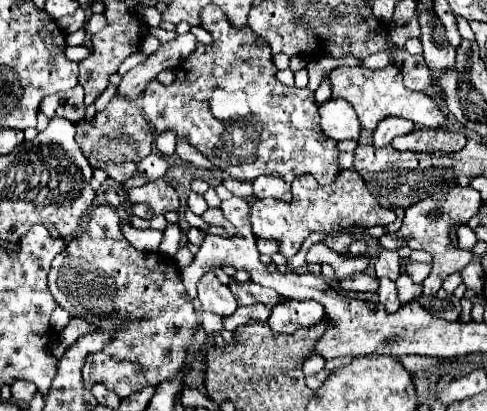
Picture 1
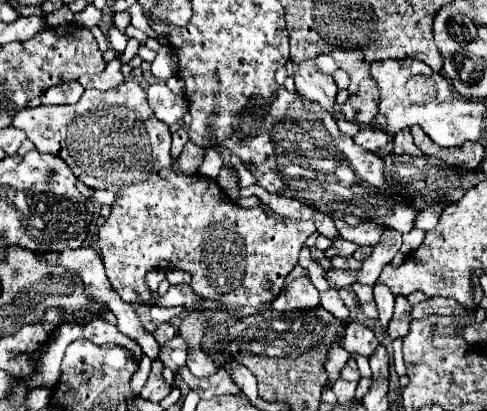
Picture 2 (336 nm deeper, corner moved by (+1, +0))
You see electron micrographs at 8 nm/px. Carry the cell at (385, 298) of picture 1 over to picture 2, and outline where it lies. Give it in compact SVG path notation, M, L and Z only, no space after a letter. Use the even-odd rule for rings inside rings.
M349 322L349 326L345 328L345 336L341 340L343 350L347 350L351 356L359 354L359 356L371 358L371 354L377 350L377 346L379 346L379 342L369 328L365 328L359 322Z

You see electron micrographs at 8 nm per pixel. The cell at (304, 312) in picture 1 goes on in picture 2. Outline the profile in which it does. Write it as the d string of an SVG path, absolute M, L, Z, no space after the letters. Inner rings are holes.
M309 276L293 278L291 284L287 284L279 298L273 302L273 310L287 312L287 310L307 310L319 306L319 292L311 284Z

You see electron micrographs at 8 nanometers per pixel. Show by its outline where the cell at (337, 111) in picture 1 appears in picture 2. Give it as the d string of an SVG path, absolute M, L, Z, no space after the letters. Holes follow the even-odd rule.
M307 58L307 60L297 60L295 62L295 86L297 92L303 98L315 100L321 104L323 110L335 114L337 112L337 104L335 104L335 94L337 94L337 86L333 82L333 76L323 74L317 68L315 58Z

